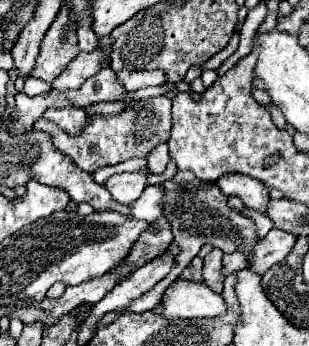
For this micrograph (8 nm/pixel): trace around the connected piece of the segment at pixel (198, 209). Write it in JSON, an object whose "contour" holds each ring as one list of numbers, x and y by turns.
{"contour":[[165,181,163,185,165,185,165,213,163,215,171,223,173,239,177,241,177,247,181,249,181,253,177,255,177,263,163,281,159,281,149,293,145,293,145,297,133,301,129,305,129,309,123,309,121,313,109,313,109,317,105,317,105,321,101,321,101,325,97,325,97,329,109,325,123,313,143,313,143,311,155,309,157,303,161,301,161,295,165,293,167,285,171,285,177,279,177,275,191,263,191,259,197,257,199,249,205,243,219,247,223,253,243,251,245,255,251,255,255,243,259,241,253,221,243,217,239,211,235,211,227,205,227,197,221,193,221,189,215,183,205,183,205,185,201,185,201,189,189,189,189,185,177,185,175,181]]}

